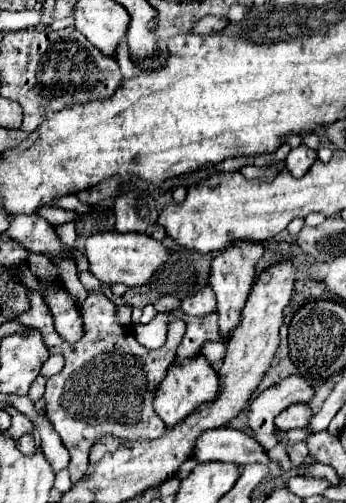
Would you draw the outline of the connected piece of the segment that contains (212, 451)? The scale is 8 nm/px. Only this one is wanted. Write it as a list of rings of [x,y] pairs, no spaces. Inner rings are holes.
[[[216,428],[204,432],[194,450],[194,460],[198,462],[226,462],[226,464],[264,464],[270,476],[282,476],[278,462],[268,458],[268,452],[248,434],[232,428]]]

